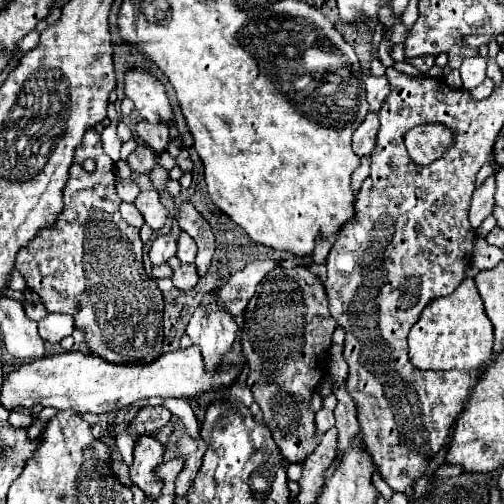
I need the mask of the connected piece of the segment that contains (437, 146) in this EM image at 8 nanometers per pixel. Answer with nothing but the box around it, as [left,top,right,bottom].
[405,123,451,165]

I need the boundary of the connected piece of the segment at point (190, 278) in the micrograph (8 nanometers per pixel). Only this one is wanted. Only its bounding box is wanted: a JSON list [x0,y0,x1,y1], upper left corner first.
[169,257,199,291]

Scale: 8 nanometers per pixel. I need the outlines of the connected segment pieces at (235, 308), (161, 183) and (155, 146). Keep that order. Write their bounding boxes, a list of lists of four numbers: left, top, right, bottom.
[[217,259,279,317],[149,167,169,191],[137,121,169,155]]

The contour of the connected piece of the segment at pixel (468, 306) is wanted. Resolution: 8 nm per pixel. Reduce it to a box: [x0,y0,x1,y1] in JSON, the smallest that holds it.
[409,277,493,371]

